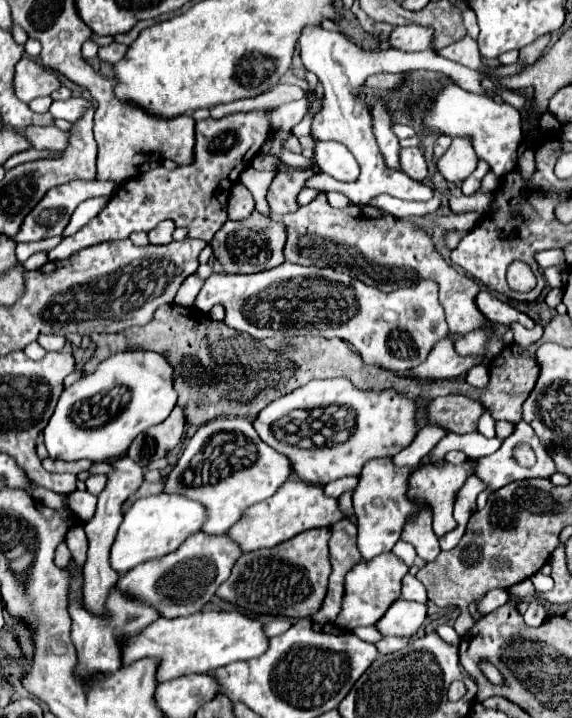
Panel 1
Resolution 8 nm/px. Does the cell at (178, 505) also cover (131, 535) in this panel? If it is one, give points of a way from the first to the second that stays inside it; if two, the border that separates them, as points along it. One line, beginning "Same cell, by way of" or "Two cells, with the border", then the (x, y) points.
Same cell, by way of (155, 523)

